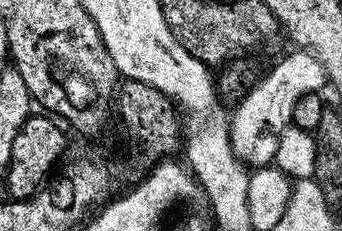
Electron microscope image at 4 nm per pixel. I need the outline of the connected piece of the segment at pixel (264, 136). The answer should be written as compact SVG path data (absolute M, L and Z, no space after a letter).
M302 49L279 60L271 71L241 97L241 103L230 114L229 137L237 158L251 167L268 166L276 155L279 137L292 124L297 101L305 94L320 92L326 87L326 69L313 52Z

